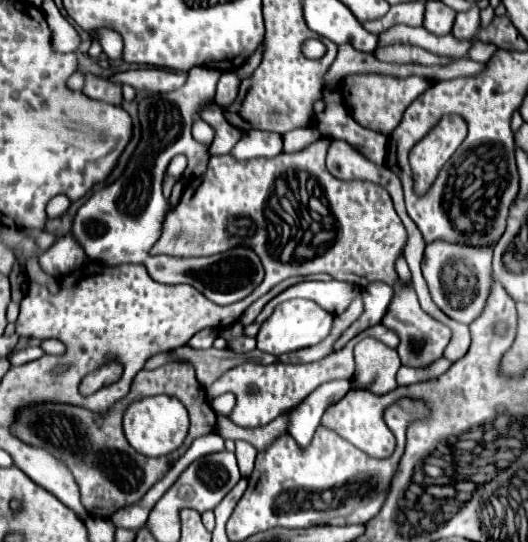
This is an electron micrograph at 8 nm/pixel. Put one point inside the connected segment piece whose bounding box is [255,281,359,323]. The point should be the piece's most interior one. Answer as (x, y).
(335, 296)

